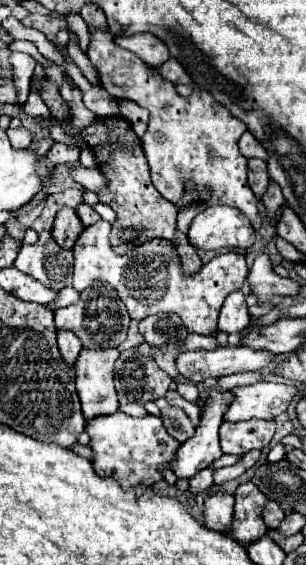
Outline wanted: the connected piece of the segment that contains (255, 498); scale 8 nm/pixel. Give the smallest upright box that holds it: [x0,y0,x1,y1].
[226,481,268,547]

